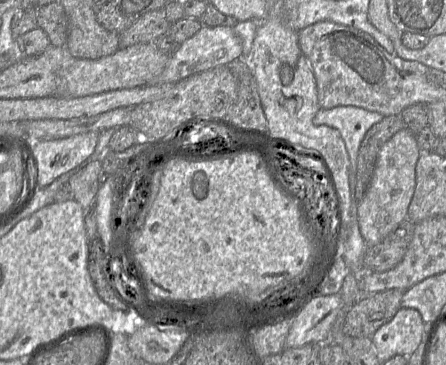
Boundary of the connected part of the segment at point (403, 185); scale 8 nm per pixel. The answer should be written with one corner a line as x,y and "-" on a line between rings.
404,128
380,149
370,185
358,208
360,231
368,246
381,243
408,216
416,187
416,164
421,155
416,134

